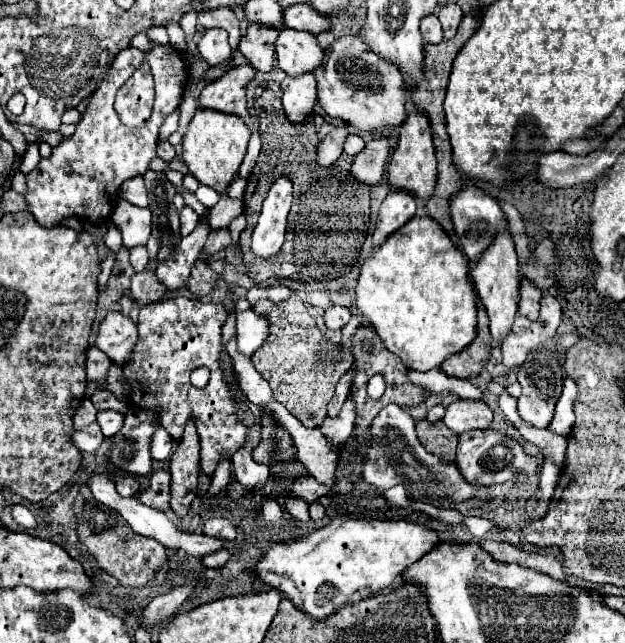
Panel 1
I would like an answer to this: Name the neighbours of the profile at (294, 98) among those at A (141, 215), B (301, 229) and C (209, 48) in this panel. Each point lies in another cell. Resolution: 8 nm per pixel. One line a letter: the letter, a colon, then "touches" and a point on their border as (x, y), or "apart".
A: apart
B: touches (295, 122)
C: apart

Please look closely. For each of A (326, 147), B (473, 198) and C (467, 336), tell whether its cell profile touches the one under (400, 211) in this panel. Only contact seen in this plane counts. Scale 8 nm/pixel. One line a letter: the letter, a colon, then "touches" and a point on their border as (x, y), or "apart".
A: apart
B: apart
C: touches (395, 230)

